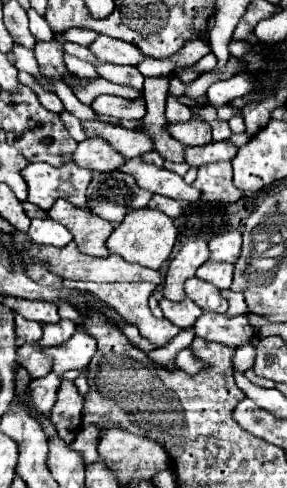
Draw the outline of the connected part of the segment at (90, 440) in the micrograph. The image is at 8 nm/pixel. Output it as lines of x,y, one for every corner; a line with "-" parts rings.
84,426
78,436
74,438
74,442
70,444
72,450
76,450
82,456
84,464
92,464
94,460
98,460
98,430
96,426

